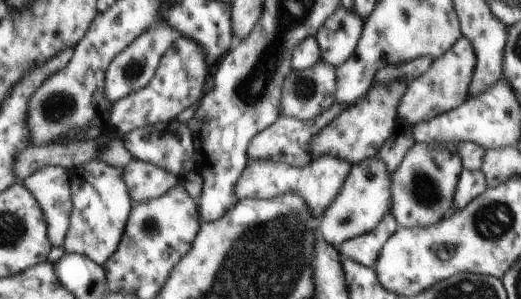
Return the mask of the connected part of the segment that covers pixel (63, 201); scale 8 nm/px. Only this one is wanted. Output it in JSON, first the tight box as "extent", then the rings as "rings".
{"extent":[22,166,73,247],"rings":[[[46,166],[26,177],[22,185],[28,187],[44,210],[53,247],[63,247],[73,211],[73,193],[70,193],[72,181],[68,181],[64,167]]]}

